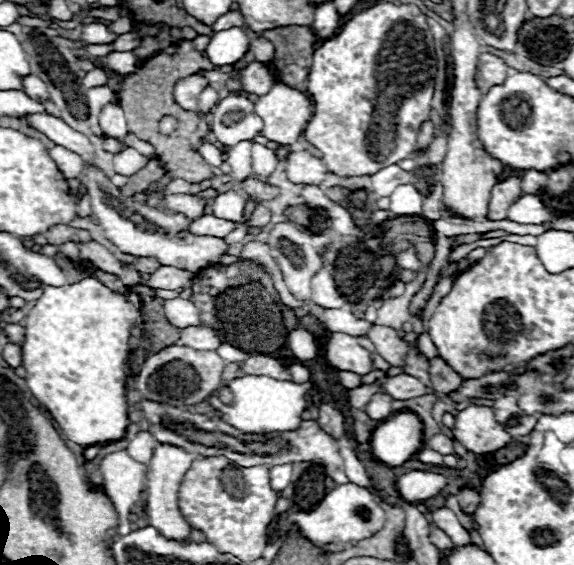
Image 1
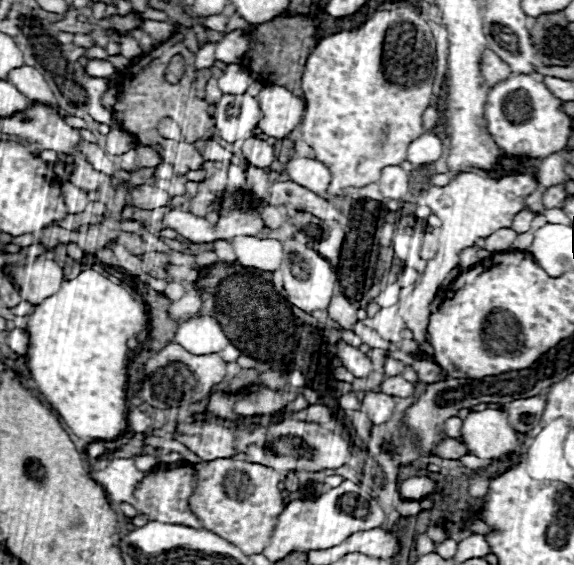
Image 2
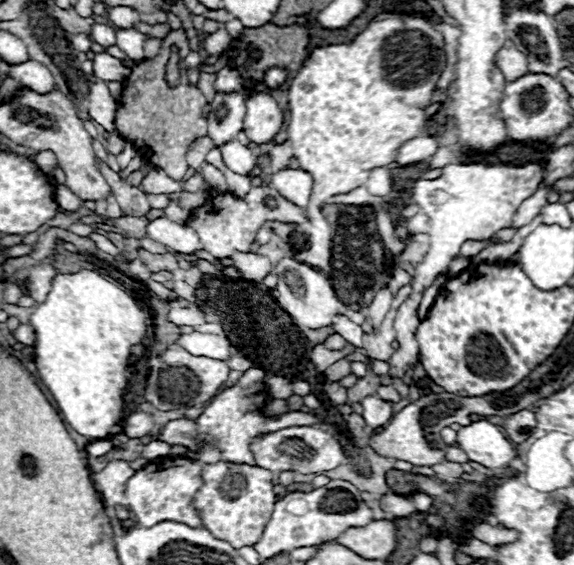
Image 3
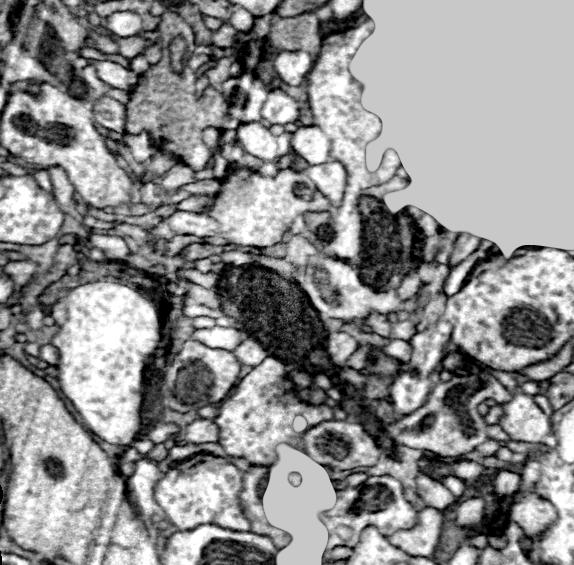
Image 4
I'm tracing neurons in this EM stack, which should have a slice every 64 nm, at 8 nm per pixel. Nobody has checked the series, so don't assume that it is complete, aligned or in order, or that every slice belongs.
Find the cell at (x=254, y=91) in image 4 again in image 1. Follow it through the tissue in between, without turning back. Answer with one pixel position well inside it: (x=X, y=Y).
(x=234, y=120)

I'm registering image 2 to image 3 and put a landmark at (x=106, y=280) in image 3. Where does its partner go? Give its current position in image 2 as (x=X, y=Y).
(x=107, y=279)

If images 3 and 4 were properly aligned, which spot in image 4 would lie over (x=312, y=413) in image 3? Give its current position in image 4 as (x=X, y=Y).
(x=337, y=404)

